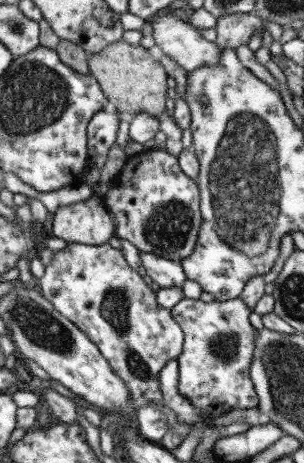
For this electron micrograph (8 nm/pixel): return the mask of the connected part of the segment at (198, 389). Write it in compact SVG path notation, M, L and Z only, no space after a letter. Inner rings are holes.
M184 297L180 302L177 302L172 308L171 313L173 319L182 327L184 333L184 340L183 340L183 349L182 352L179 354L177 358L179 364L179 378L178 378L178 390L179 393L182 394L184 398L187 398L196 408L200 411L200 414L204 416L204 420L212 420L217 416L222 416L226 412L230 412L231 410L238 409L238 408L255 408L258 406L259 398L250 378L250 369L253 358L255 357L255 335L256 329L250 325L250 320L248 316L252 312L252 308L249 308L247 304L240 298L233 298L228 299L224 302L220 301L212 301L206 303L201 299L190 299Z

